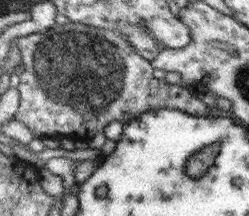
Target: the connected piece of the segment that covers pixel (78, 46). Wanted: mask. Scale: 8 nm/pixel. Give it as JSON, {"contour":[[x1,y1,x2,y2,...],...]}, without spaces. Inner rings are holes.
{"contour":[[71,22,64,25,54,25,51,28,36,32,27,36,18,37,23,54,23,61,27,63,27,71,35,71,37,81,44,87,45,93,56,101,69,105,83,115,85,123,85,135,82,140,87,142,93,135,107,131,107,123,110,121,131,121,139,114,149,110,161,108,175,108,187,112,192,116,210,116,209,107,203,104,195,94,187,90,185,85,167,84,162,79,153,77,153,65,143,59,134,47,115,30,103,30]]}

